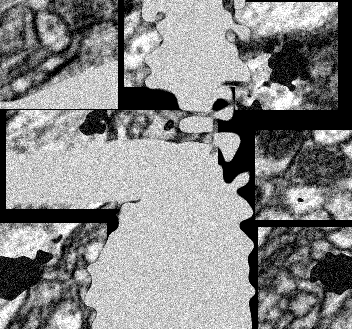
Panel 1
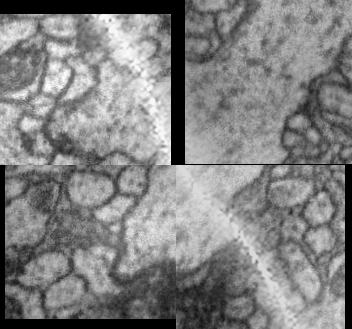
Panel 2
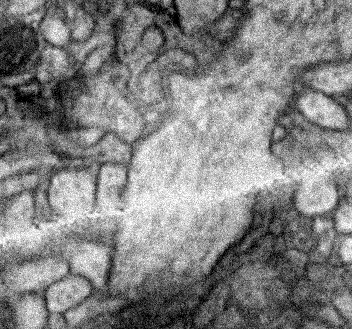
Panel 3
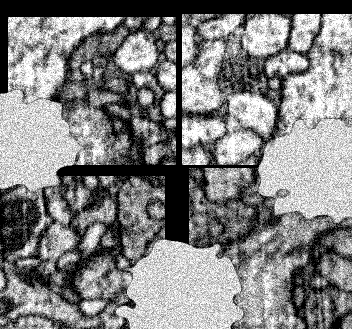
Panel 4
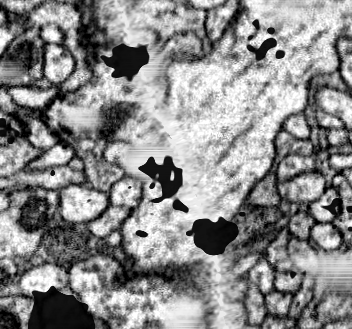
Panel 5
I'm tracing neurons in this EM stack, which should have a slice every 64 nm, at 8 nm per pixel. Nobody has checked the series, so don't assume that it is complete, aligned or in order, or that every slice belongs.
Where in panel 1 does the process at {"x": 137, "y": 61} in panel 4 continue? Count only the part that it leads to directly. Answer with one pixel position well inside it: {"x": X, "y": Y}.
{"x": 65, "y": 323}

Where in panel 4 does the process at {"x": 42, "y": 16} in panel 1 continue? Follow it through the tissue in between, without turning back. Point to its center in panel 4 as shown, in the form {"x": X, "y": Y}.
{"x": 59, "y": 239}

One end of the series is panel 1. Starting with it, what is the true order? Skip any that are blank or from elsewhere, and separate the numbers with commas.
1, 5, 2, 3, 4

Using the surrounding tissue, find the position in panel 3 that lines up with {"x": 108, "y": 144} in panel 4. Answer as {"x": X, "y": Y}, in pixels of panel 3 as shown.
{"x": 289, "y": 289}

